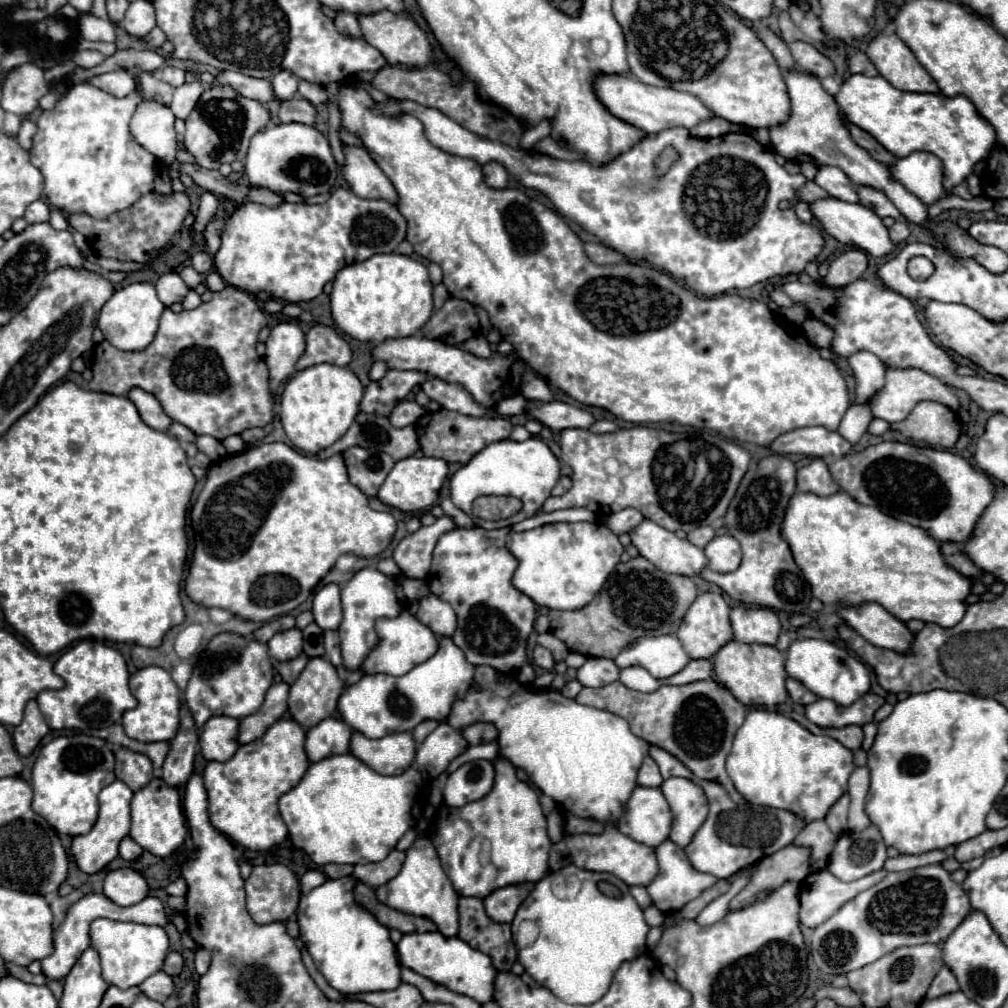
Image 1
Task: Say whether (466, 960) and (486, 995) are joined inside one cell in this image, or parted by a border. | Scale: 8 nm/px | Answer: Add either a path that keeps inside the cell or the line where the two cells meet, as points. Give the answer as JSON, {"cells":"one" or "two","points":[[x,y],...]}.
{"cells":"one","points":[[474,978]]}

